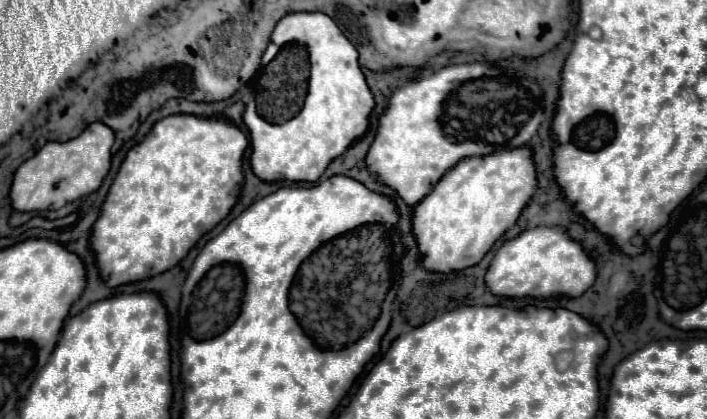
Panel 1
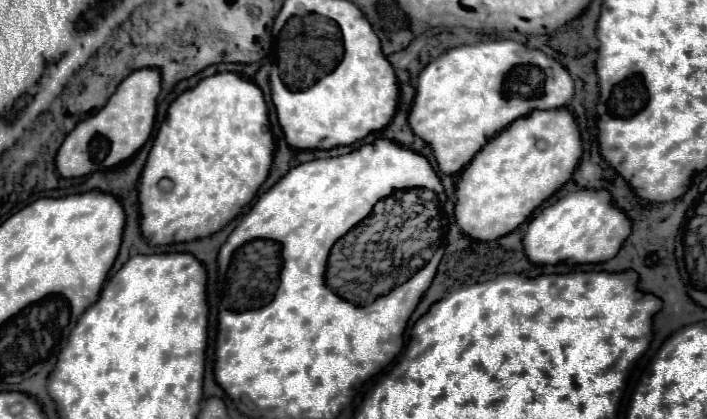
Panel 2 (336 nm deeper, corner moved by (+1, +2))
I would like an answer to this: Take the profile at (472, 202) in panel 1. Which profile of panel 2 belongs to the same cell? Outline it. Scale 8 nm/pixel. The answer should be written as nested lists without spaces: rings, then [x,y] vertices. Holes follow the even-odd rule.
[[[568,107],[562,109],[548,109],[520,117],[512,125],[508,125],[498,137],[490,139],[476,157],[466,165],[460,175],[458,189],[456,189],[456,221],[460,229],[480,241],[494,241],[506,233],[512,233],[520,227],[536,207],[540,207],[552,193],[556,193],[574,173],[578,161],[582,157],[582,137],[578,131],[578,123],[574,113]]]

